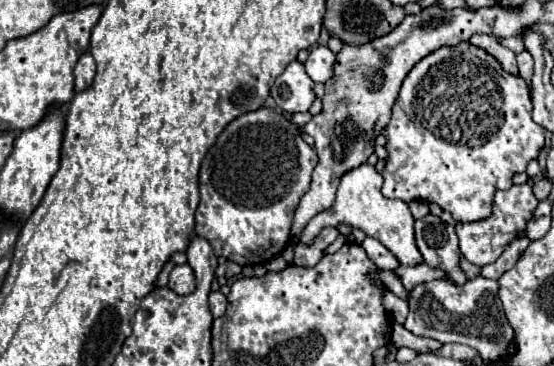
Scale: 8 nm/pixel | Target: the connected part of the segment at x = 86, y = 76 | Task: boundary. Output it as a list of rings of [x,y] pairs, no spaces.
[[[84,53],[80,55],[76,67],[74,67],[74,77],[76,77],[76,83],[74,83],[74,91],[80,93],[84,89],[88,89],[92,85],[92,79],[96,75],[96,63],[94,63],[94,57],[90,53]]]

